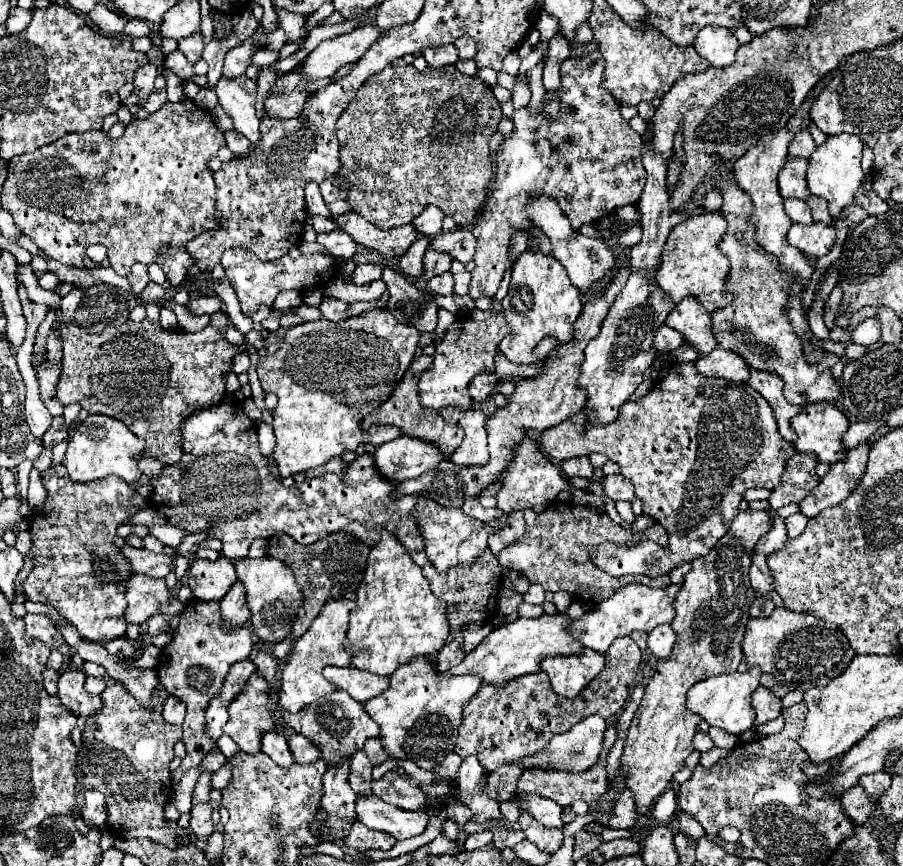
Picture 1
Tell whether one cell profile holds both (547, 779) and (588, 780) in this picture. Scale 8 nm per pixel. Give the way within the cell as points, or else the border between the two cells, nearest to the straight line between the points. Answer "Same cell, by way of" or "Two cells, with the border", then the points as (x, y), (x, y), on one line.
Same cell, by way of (567, 778)

